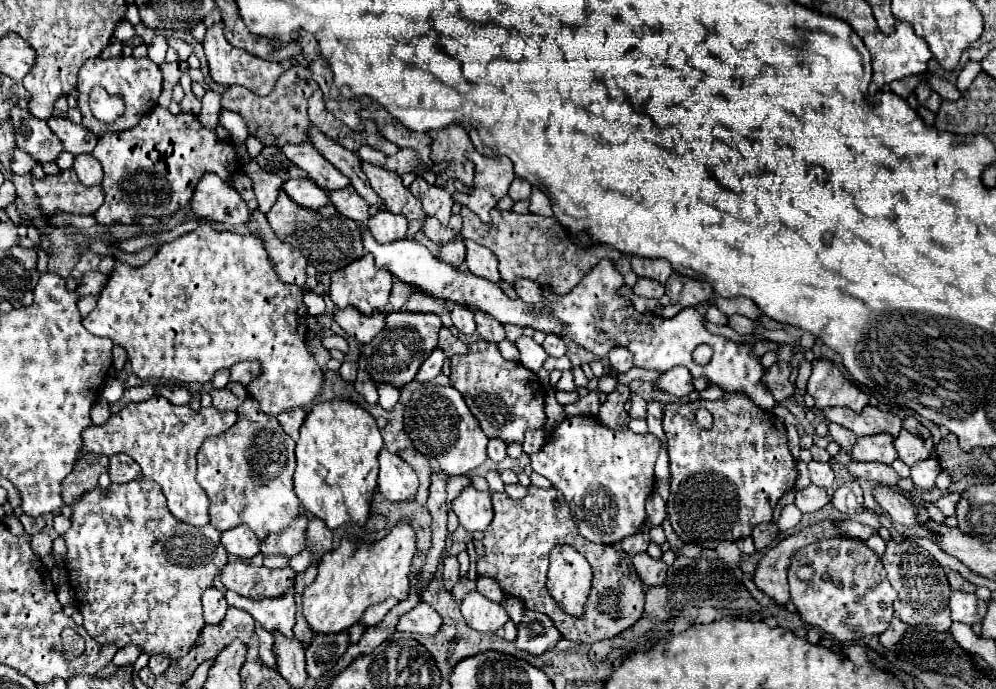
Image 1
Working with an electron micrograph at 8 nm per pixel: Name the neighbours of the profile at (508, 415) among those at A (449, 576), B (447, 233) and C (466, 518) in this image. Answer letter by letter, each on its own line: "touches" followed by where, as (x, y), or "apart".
A: apart
B: apart
C: apart

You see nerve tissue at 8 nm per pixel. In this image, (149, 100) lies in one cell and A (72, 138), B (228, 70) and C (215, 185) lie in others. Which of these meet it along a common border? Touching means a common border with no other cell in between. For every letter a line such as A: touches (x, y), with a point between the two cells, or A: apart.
A: touches (90, 129)
B: apart
C: apart

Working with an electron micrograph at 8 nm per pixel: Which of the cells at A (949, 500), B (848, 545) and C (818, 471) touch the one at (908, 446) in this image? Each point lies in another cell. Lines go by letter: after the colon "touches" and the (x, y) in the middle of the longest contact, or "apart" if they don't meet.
A: apart
B: apart
C: apart

